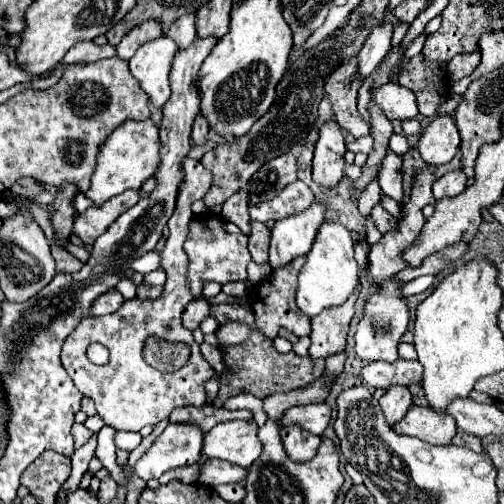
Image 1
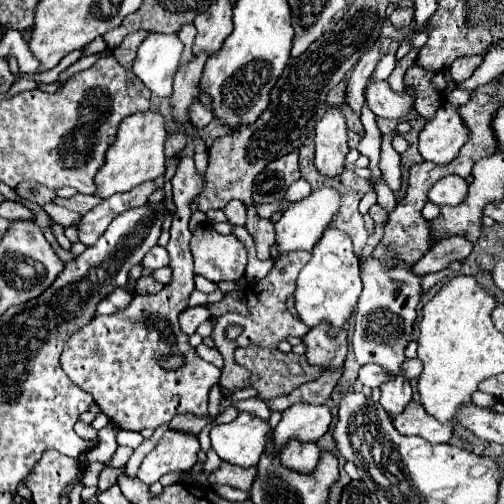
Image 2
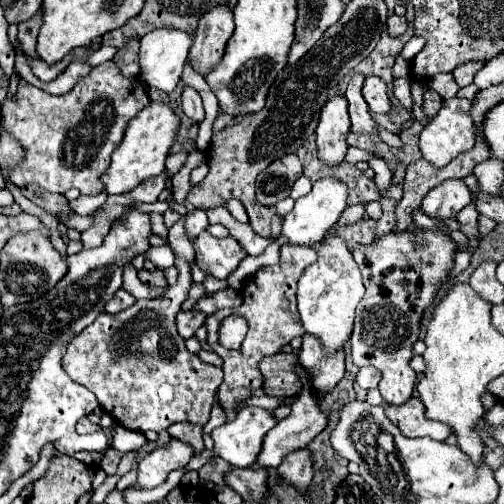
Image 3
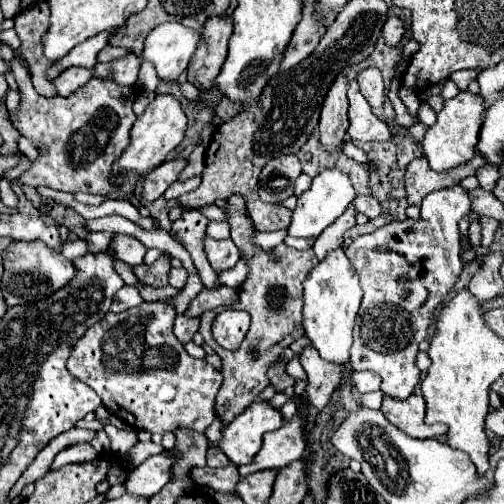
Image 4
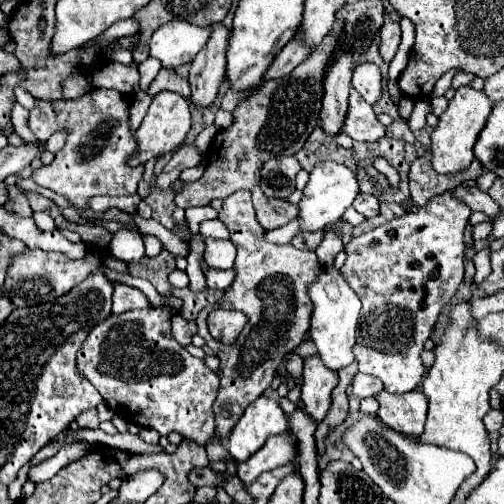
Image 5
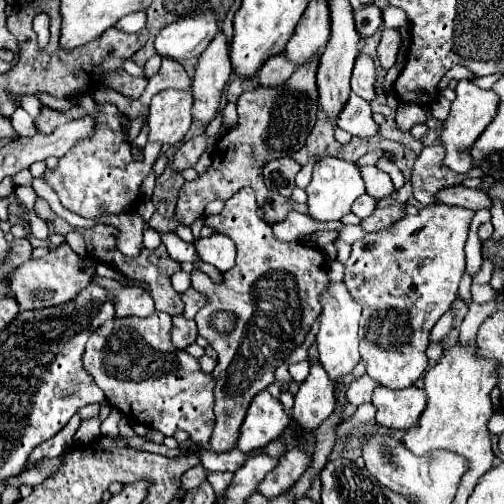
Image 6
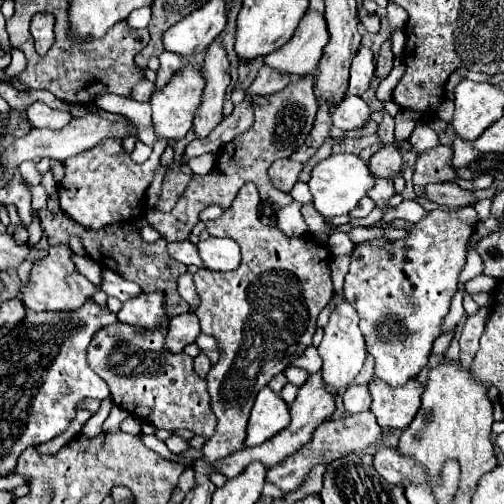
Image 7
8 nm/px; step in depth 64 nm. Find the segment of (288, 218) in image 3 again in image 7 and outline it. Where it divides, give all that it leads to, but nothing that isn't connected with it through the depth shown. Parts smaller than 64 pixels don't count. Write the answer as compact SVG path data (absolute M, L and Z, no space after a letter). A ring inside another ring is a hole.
M338 152L312 168L308 186L314 196L314 208L322 216L340 216L348 214L364 196L368 196L368 190L374 188L374 176L360 156L350 152Z

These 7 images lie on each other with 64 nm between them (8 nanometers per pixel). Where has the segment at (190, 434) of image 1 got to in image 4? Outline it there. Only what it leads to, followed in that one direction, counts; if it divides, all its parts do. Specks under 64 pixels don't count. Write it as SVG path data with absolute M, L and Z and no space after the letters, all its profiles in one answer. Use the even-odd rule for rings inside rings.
M170 452L166 454L158 454L158 456L150 456L146 458L140 468L134 468L128 472L126 478L126 492L134 494L134 496L154 496L162 490L162 486L170 480Z

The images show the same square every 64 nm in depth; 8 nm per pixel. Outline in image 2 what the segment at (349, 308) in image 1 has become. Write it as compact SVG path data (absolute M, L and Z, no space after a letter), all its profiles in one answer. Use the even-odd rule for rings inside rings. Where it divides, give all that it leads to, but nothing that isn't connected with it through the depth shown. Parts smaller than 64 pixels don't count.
M324 324L312 328L304 338L306 346L306 360L312 366L320 366L322 370L328 368L342 368L346 360L346 330L338 334L338 338L328 338L328 328ZM336 354L336 356L330 356Z

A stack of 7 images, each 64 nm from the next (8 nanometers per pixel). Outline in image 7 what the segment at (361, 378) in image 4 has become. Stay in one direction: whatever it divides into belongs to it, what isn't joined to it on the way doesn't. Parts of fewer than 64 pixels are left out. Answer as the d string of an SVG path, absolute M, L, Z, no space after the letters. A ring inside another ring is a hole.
M354 384L354 386L350 386L344 392L344 406L346 406L346 410L350 414L358 414L358 412L368 410L370 408L370 402L372 402L372 398L370 398L370 392L368 392L366 384L364 386Z

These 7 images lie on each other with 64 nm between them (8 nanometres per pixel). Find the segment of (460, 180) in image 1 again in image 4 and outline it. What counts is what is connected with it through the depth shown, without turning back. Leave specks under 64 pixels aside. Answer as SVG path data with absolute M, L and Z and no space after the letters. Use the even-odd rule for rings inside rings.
M462 186L444 188L428 194L420 206L420 220L394 220L384 224L372 234L364 234L352 240L350 246L344 248L352 268L360 278L360 286L364 290L360 312L354 326L354 344L350 348L350 360L354 370L372 370L382 378L382 392L392 398L408 398L416 384L420 382L420 370L416 368L416 354L422 340L428 336L428 326L432 322L432 314L438 304L452 292L454 284L460 278L464 268L460 254L460 230L458 222L466 218L470 212L468 192Z

